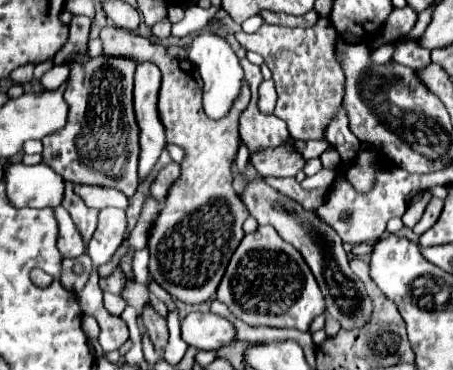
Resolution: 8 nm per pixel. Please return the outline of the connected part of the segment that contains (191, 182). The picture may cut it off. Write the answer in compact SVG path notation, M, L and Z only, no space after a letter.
M104 27L100 39L104 57L124 57L136 63L150 61L162 71L158 117L166 129L166 141L184 149L184 161L180 179L172 185L164 207L148 231L148 267L154 281L174 299L182 303L204 303L216 293L226 265L238 247L238 241L244 237L242 223L248 213L232 189L232 167L240 139L238 117L248 105L250 93L240 91L222 119L210 119L202 109L202 79L190 59L170 57L164 45L120 27Z

